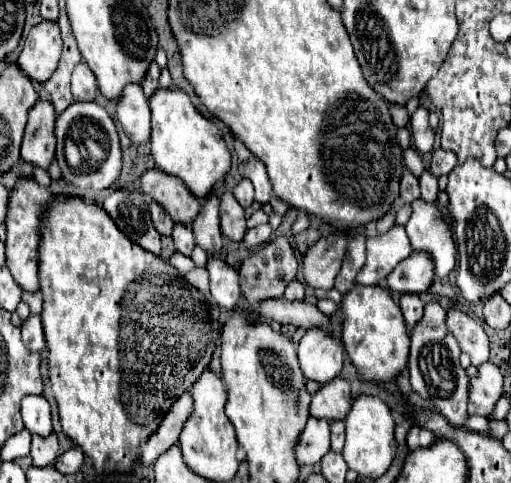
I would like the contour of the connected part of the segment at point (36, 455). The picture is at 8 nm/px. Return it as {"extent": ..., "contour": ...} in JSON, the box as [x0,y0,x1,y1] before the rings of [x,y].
{"extent":[32,433,58,467],"contour":[[[56,433],[40,439],[40,435],[34,435],[32,439],[32,463],[38,467],[50,465],[54,463],[54,459],[58,457],[58,437]]]}

